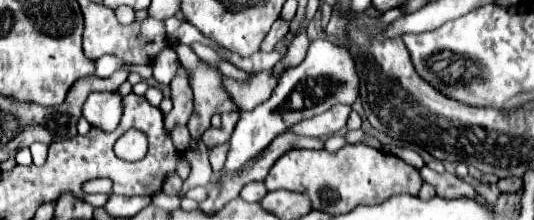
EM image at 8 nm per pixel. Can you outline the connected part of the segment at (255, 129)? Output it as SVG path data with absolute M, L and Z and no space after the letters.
M328 39L312 41L308 47L308 53L306 53L306 59L300 65L290 67L280 75L278 85L274 87L270 99L264 101L262 105L254 107L252 111L240 113L240 119L232 133L232 143L236 147L230 147L224 171L236 171L236 169L248 165L250 161L254 161L256 155L278 133L282 133L296 121L324 113L340 103L352 105L358 97L358 87L360 87L360 79L356 75L356 65L352 63L352 55L346 47L334 45Z

